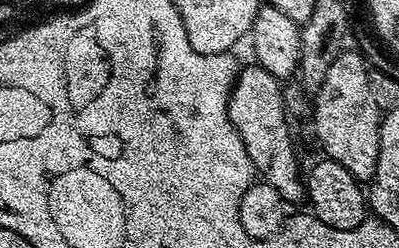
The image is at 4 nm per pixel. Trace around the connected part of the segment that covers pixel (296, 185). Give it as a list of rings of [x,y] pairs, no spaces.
[[[250,64],[246,70],[244,67],[238,73],[237,81],[233,83],[233,90],[229,94],[229,119],[239,132],[260,181],[271,184],[271,188],[275,188],[279,196],[283,196],[286,204],[304,203],[307,186],[303,181],[303,166],[301,170],[297,154],[293,151],[293,138],[289,135],[290,119],[287,117],[281,90],[282,83],[263,67],[256,64]]]

